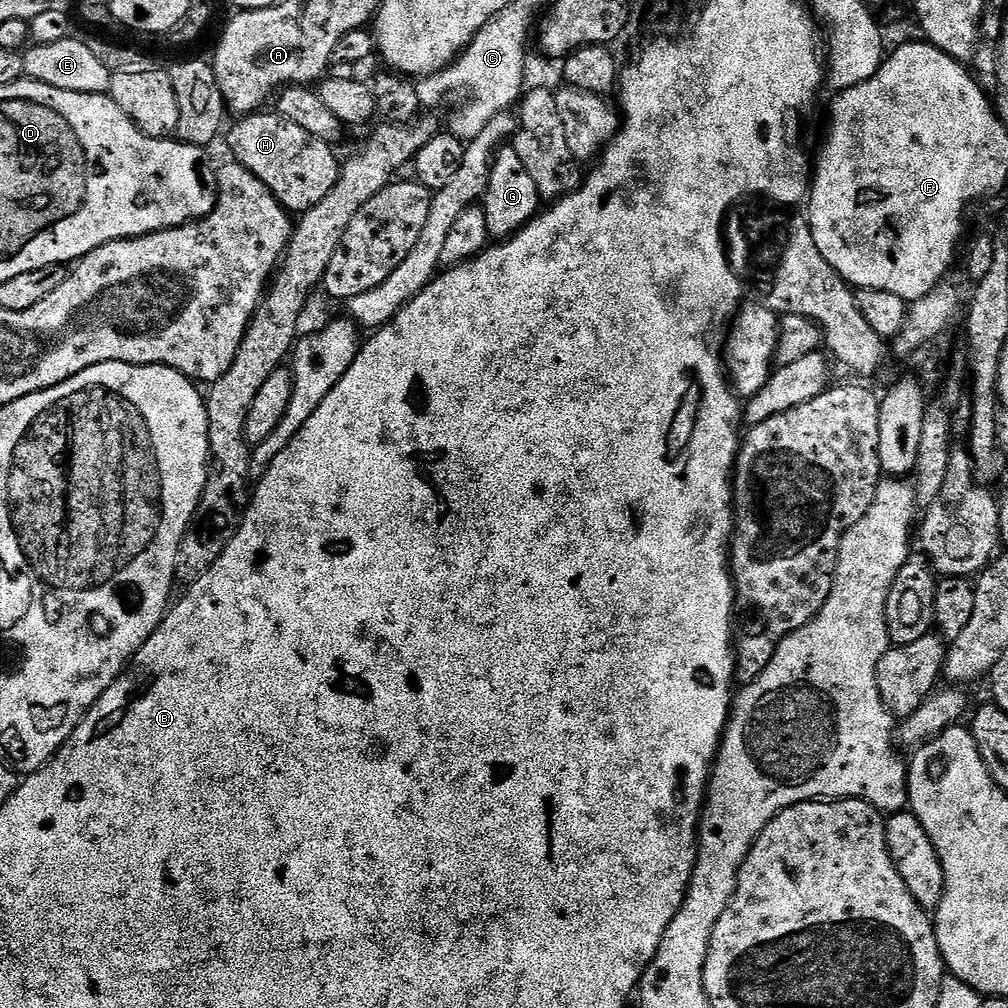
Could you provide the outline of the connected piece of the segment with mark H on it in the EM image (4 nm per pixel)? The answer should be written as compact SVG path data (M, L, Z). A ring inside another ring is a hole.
M277 112L241 117L228 134L233 159L255 174L292 214L308 212L322 202L340 177L341 163L329 141L322 140Z

